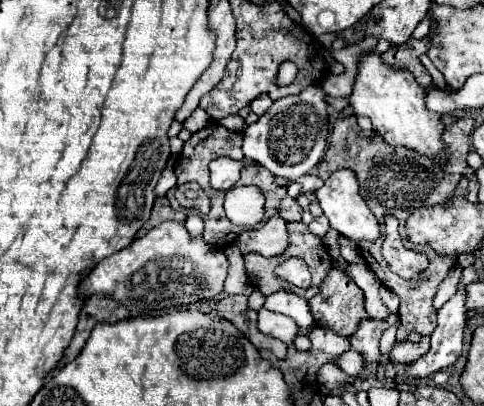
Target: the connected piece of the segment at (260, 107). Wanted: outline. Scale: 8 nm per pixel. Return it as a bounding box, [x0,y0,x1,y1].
[251,94,273,116]

